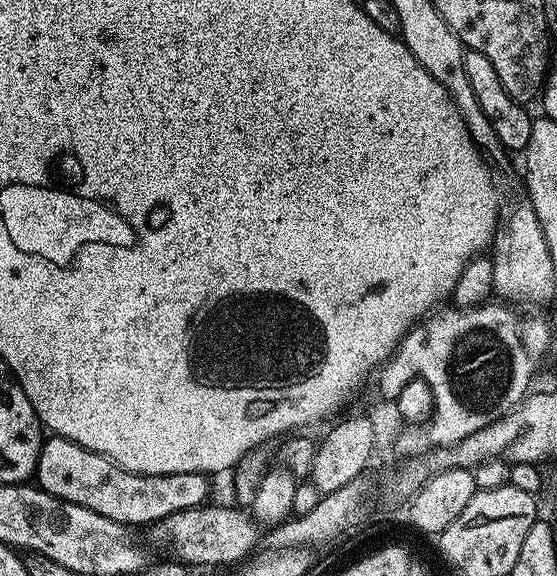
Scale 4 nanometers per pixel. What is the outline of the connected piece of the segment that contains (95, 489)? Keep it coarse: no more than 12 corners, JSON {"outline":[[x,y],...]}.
{"outline":[[71,440],[35,482],[126,528],[202,505],[204,474],[133,474]]}

